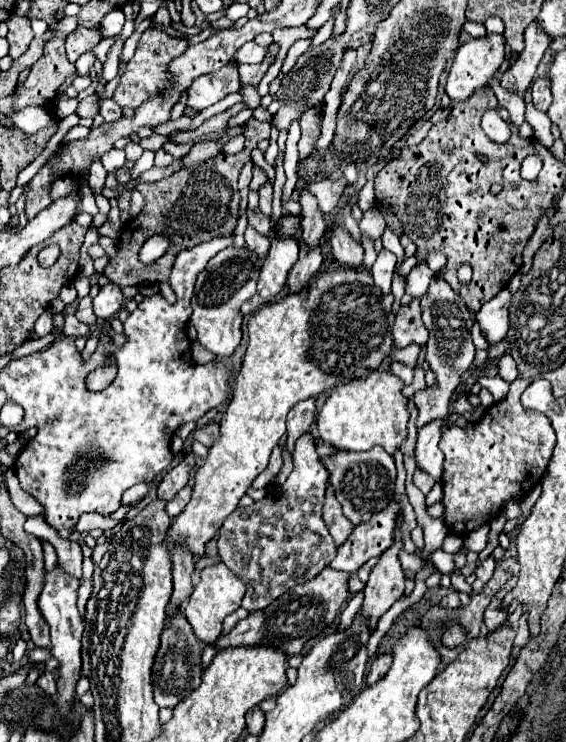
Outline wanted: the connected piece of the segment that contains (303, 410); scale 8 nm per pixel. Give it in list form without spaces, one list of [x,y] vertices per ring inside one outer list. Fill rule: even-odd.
[[[306,398],[298,402],[290,412],[288,412],[288,448],[290,452],[294,450],[296,438],[306,434],[310,426],[314,424],[316,418],[316,398]]]

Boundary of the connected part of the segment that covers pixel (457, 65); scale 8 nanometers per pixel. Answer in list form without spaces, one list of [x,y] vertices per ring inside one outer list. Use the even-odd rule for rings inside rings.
[[[488,34],[484,38],[474,38],[466,44],[462,44],[456,52],[456,58],[450,66],[450,76],[446,84],[446,94],[458,102],[458,100],[468,100],[478,88],[488,88],[490,78],[494,78],[500,72],[500,66],[504,62],[504,38],[500,34]]]

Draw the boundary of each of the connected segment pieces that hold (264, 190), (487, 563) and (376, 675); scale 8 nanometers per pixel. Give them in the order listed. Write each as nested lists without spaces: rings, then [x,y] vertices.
[[[266,182],[266,184],[260,188],[260,212],[262,212],[264,216],[271,217],[272,186],[270,186],[270,182]]]
[[[490,556],[488,560],[484,560],[484,562],[480,562],[478,564],[478,568],[476,568],[476,582],[472,584],[472,588],[474,588],[474,592],[478,594],[478,592],[482,592],[484,590],[484,586],[486,586],[486,582],[492,578],[492,574],[494,574],[494,568],[496,568],[496,562],[494,562],[494,558]]]
[[[388,654],[378,656],[370,666],[370,672],[366,676],[366,684],[374,686],[378,680],[382,680],[386,676],[386,672],[390,670],[390,664],[392,664],[392,656],[388,656]]]

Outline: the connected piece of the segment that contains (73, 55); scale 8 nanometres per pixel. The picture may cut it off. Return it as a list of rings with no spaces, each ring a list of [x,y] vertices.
[[[78,26],[78,28],[76,28],[72,34],[68,34],[68,38],[66,38],[66,54],[68,54],[68,60],[70,60],[70,62],[76,62],[80,54],[92,50],[100,40],[102,40],[102,34],[100,34],[98,30]]]

